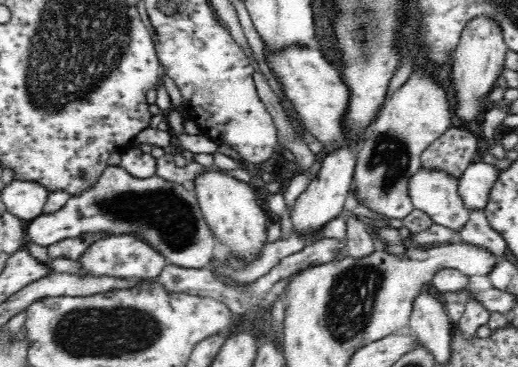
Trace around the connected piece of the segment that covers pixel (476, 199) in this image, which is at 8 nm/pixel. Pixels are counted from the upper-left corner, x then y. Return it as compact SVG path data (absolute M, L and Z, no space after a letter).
M476 159L459 178L458 194L470 209L481 208L487 204L491 187L496 183L501 169L495 165Z

